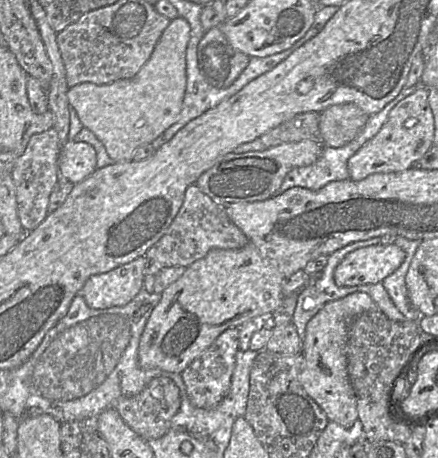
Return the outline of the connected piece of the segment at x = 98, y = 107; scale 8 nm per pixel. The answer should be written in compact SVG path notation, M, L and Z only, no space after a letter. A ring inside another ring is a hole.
M180 17L172 20L149 60L132 78L103 85L80 83L68 89L69 106L115 162L133 160L133 153L139 146L151 143L177 122L186 89L186 50L190 30L187 20Z

